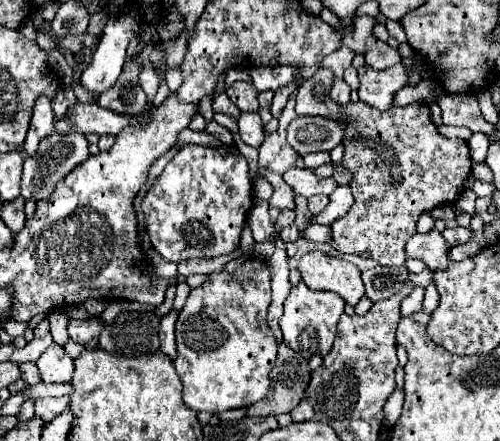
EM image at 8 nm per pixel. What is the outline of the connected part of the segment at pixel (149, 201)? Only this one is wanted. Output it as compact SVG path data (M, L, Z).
M183 145L141 201L153 249L173 263L235 251L247 213L253 207L251 191L247 159L241 153L221 155L211 147Z

